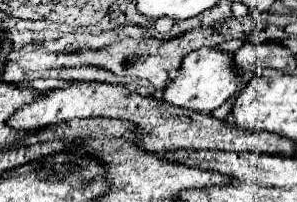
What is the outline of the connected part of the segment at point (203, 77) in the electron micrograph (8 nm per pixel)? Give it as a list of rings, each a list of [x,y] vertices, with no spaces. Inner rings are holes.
[[[202,47],[202,49],[184,57],[184,61],[178,69],[178,75],[164,89],[162,101],[170,103],[174,107],[184,107],[184,109],[208,115],[216,107],[220,107],[224,101],[228,101],[236,93],[238,85],[240,85],[240,75],[234,71],[232,53]]]

